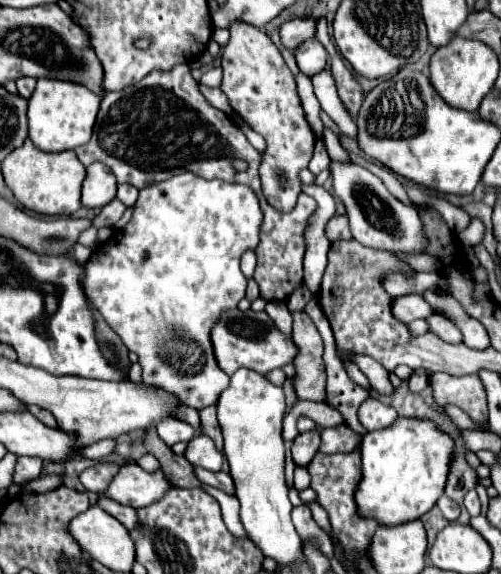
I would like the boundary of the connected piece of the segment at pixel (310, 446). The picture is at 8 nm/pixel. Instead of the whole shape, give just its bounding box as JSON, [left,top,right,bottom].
[291,427,319,467]

